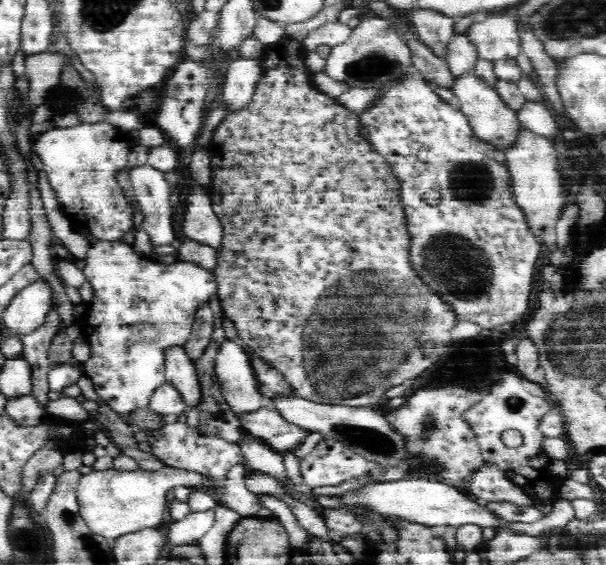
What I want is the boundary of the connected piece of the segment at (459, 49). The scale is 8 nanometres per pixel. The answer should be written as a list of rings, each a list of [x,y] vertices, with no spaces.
[[[458,35],[450,39],[445,47],[445,56],[442,58],[456,80],[464,74],[472,73],[479,60],[474,46],[464,35]]]

